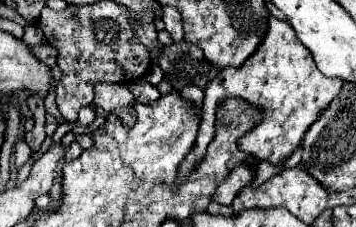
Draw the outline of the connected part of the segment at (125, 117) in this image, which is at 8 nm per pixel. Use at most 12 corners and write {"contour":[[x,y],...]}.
{"contour":[[98,82],[96,106],[134,122],[134,94],[124,84]]}

